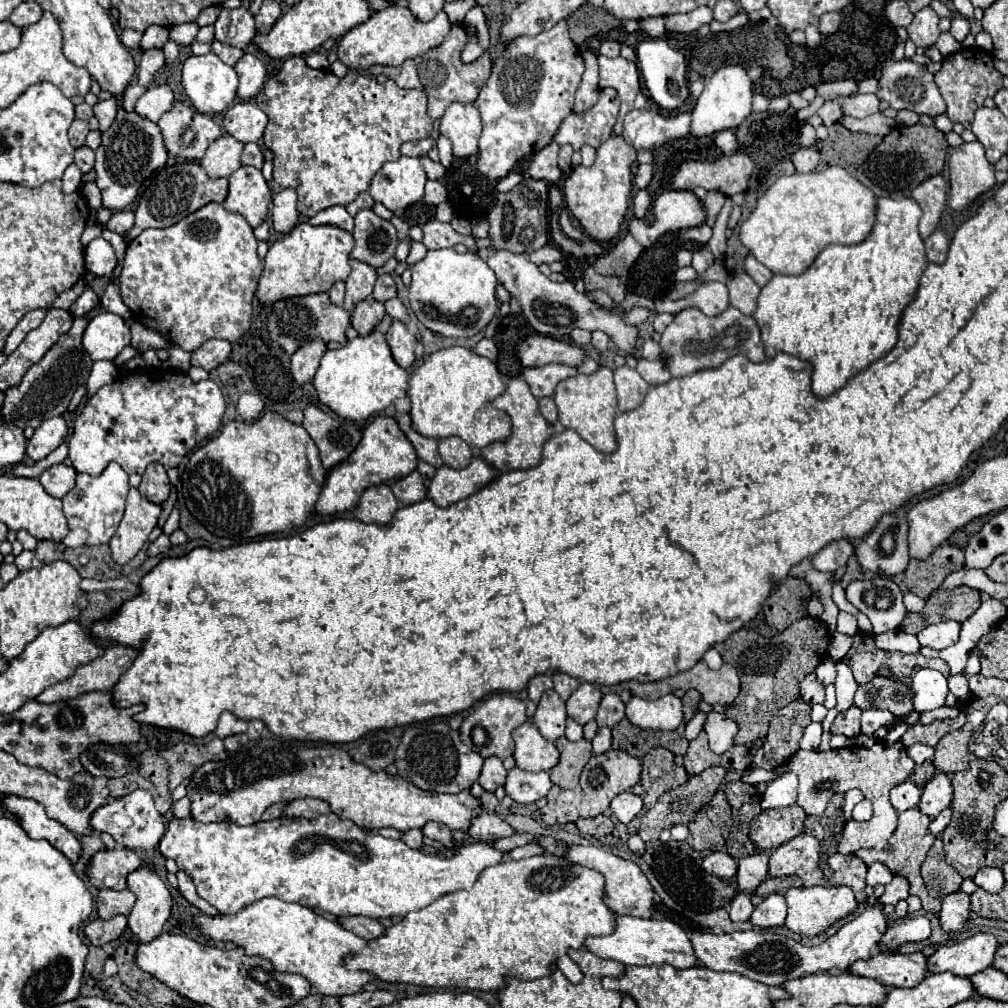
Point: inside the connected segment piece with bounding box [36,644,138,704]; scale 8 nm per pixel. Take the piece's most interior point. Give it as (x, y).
(102, 673)

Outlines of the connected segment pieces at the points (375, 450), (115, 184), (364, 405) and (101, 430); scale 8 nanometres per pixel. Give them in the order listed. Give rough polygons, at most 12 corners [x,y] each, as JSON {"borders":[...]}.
{"borders":[[[392,416],[374,418],[316,502],[318,514],[356,508],[366,488],[416,470]],[[118,108],[94,162],[102,206],[134,202],[166,164],[160,126]],[[384,334],[322,356],[312,384],[362,422],[406,394],[408,372]],[[124,374],[84,404],[68,458],[176,468],[220,428],[222,390]]]}

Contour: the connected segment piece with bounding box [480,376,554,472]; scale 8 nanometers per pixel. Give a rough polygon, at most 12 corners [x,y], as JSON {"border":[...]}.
{"border":[[522,376],[492,406],[512,418],[506,442],[480,450],[500,472],[538,466],[554,428]]}

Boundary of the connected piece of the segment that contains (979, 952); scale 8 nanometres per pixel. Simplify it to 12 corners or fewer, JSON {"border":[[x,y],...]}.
{"border":[[978,932],[936,948],[926,970],[968,978],[992,964],[998,942]]}

